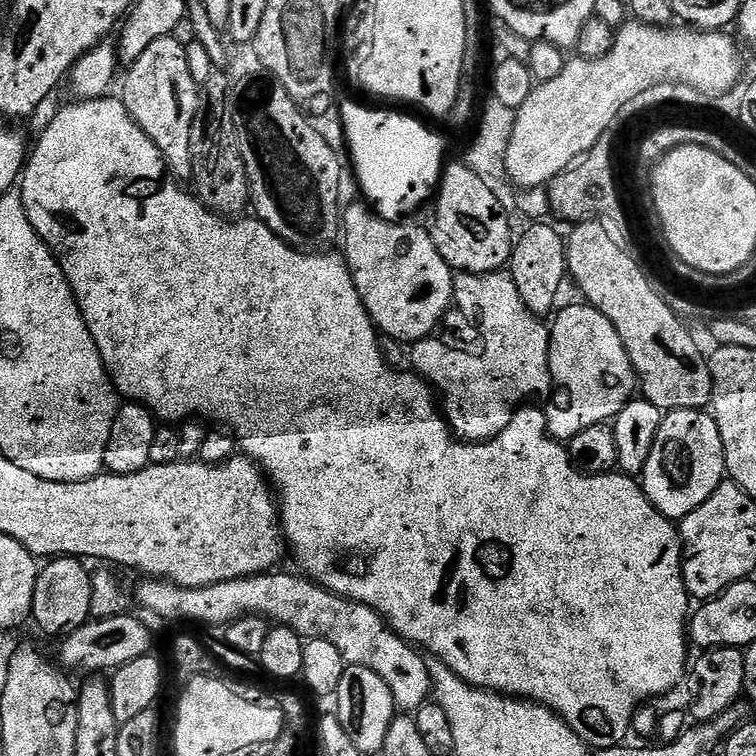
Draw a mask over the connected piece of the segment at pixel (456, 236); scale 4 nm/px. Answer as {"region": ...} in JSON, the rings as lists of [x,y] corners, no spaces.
{"region":[[[464,162],[458,164],[450,163],[443,169],[442,179],[438,187],[436,200],[436,217],[430,223],[432,241],[442,254],[442,258],[457,273],[473,272],[482,274],[483,272],[499,272],[512,259],[512,245],[514,243],[514,231],[512,224],[508,221],[509,213],[503,204],[498,202],[495,194],[470,170],[470,166]]]}

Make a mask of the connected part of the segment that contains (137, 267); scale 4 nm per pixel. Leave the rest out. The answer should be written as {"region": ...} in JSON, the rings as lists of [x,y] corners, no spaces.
{"region":[[[107,95],[101,96],[99,100],[77,99],[72,102],[76,104],[65,103],[59,114],[50,122],[50,126],[46,126],[46,130],[35,141],[36,149],[33,152],[31,149],[18,181],[18,191],[24,213],[30,220],[32,229],[39,234],[42,242],[46,242],[48,249],[60,261],[60,269],[64,271],[64,277],[68,279],[70,290],[78,302],[82,318],[96,343],[98,354],[104,363],[104,370],[108,373],[112,387],[125,401],[140,404],[143,408],[147,408],[157,421],[183,422],[191,421],[193,418],[199,418],[204,422],[213,420],[216,423],[213,425],[231,433],[239,451],[256,463],[260,467],[260,471],[264,473],[278,501],[278,519],[284,543],[290,549],[290,556],[292,552],[293,558],[296,559],[296,564],[300,567],[297,569],[307,576],[313,584],[320,585],[327,592],[345,596],[347,600],[370,606],[384,619],[385,624],[393,632],[397,632],[403,640],[407,640],[417,649],[423,650],[429,657],[442,661],[471,688],[487,688],[489,692],[498,692],[501,696],[515,696],[522,700],[534,700],[538,704],[544,704],[552,711],[557,712],[559,716],[563,716],[570,726],[570,730],[574,730],[574,734],[578,734],[578,738],[589,749],[599,750],[623,745],[625,743],[624,728],[625,730],[631,729],[632,720],[641,705],[647,705],[652,700],[651,696],[660,696],[663,692],[670,691],[675,686],[676,680],[683,681],[686,676],[686,665],[690,660],[690,655],[688,656],[688,648],[690,649],[688,634],[690,607],[688,608],[688,603],[690,603],[690,597],[684,585],[684,547],[680,545],[679,527],[667,516],[663,516],[648,501],[648,495],[645,494],[643,487],[633,477],[623,474],[583,476],[581,472],[577,472],[570,462],[567,447],[561,441],[554,440],[546,434],[543,407],[521,406],[517,408],[507,426],[492,440],[458,442],[456,437],[452,435],[452,430],[438,407],[438,400],[434,395],[432,385],[415,371],[399,372],[398,369],[391,368],[384,361],[384,356],[380,353],[381,337],[378,335],[378,329],[371,318],[368,317],[367,310],[364,309],[364,303],[354,286],[352,275],[343,255],[336,253],[335,256],[334,253],[328,252],[332,250],[297,250],[284,240],[278,239],[260,220],[255,218],[249,218],[249,220],[244,220],[245,218],[225,218],[208,211],[208,207],[202,201],[197,200],[191,191],[183,192],[176,184],[164,184],[164,168],[166,172],[164,155],[160,153],[158,146],[154,146],[154,142],[150,142],[150,138],[146,138],[143,130],[132,121],[132,115],[126,110],[123,99],[112,99],[111,95]]]}

